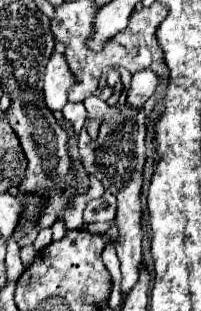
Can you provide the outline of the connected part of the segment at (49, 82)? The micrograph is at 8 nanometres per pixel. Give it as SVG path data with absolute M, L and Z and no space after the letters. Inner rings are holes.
M54 52L44 72L44 104L48 106L48 110L56 112L64 108L64 104L68 102L68 90L74 82L76 78L68 68L66 58Z

